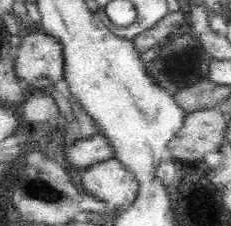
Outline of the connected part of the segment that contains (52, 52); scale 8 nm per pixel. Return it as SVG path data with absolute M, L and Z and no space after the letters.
M34 29L22 38L16 56L16 75L25 79L30 86L52 87L64 79L65 55L64 46L58 36L47 34L43 30Z

